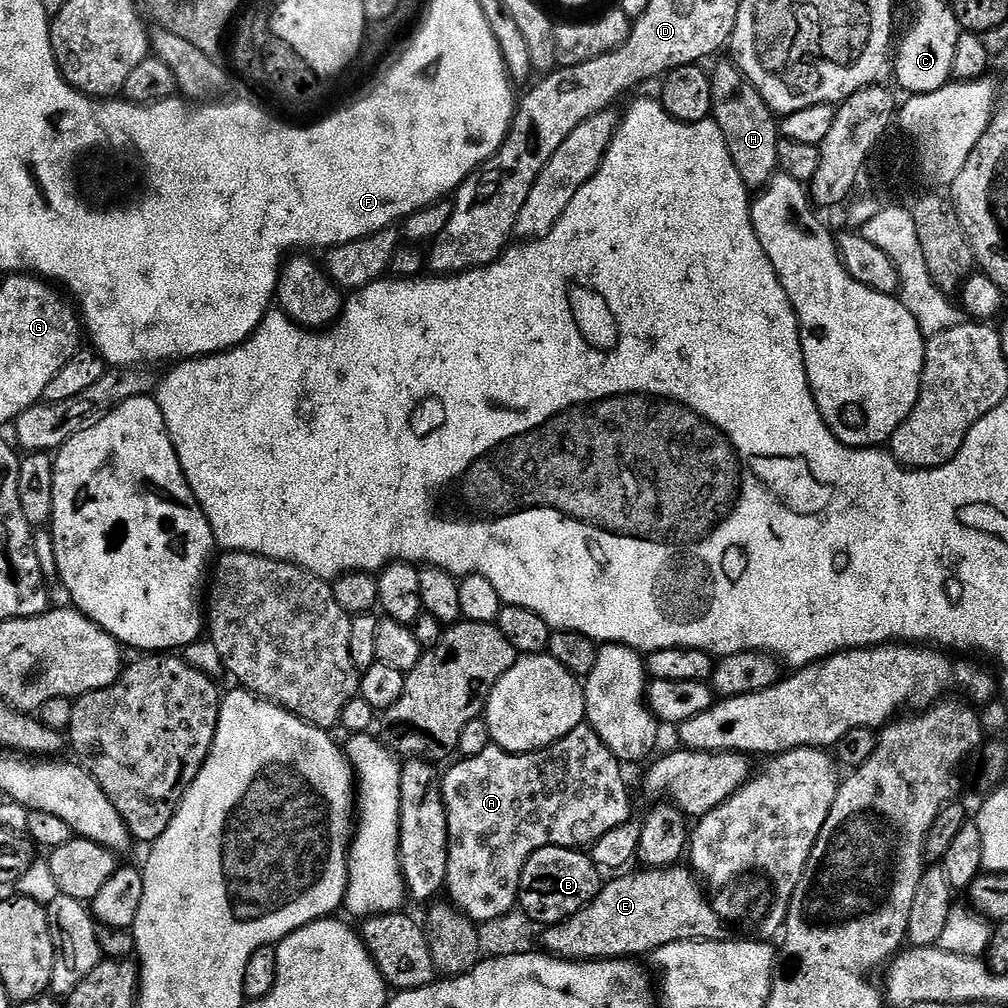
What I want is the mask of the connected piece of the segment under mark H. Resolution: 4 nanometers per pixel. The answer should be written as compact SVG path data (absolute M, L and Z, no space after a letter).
M725 58L721 64L711 65L712 78L712 114L711 119L722 130L726 138L726 146L730 150L730 158L734 158L734 166L738 166L738 174L742 174L742 182L750 190L763 190L777 175L778 142L782 133L777 113L772 111L758 94L758 90L742 74L742 70L731 59Z

